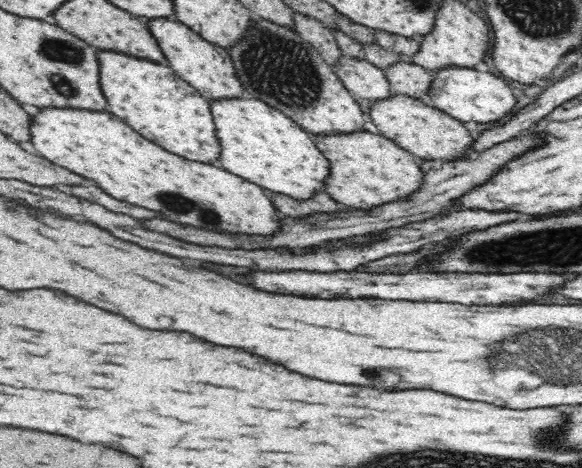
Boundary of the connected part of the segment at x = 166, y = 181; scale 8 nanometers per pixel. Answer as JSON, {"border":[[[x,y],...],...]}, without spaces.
{"border":[[[53,106],[38,108],[36,114],[30,115],[29,131],[29,142],[32,144],[33,152],[62,168],[94,180],[104,192],[114,198],[148,210],[156,210],[172,222],[216,228],[234,234],[261,234],[261,236],[268,236],[280,228],[272,199],[264,194],[262,187],[222,168],[172,154],[159,144],[144,138],[108,110],[98,112]]]}

